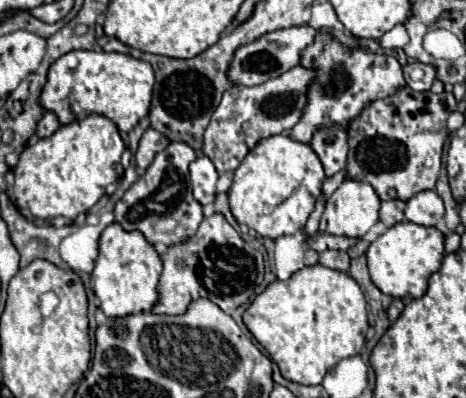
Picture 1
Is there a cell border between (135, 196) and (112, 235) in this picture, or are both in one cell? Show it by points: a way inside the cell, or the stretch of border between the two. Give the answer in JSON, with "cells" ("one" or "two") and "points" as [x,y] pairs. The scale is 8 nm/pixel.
{"cells":"two","points":[[115,222],[120,224],[124,231],[140,232],[140,235],[143,235],[151,246],[157,247]]}

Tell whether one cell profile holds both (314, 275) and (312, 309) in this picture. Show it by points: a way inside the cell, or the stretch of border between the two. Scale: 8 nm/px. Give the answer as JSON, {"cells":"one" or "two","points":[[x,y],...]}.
{"cells":"one","points":[[321,292]]}

